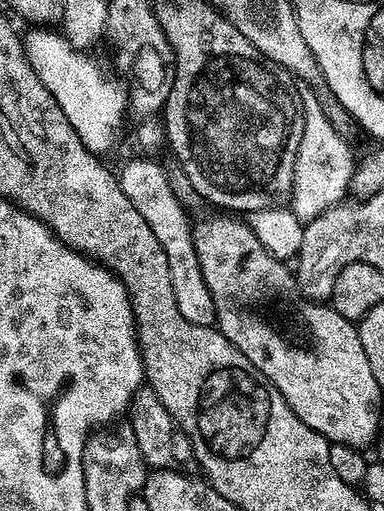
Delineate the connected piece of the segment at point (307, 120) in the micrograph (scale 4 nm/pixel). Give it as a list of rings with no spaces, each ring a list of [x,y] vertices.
[[[299,83],[298,93],[304,110],[304,134],[300,134],[300,146],[296,150],[294,185],[290,191],[288,207],[303,222],[315,220],[324,210],[343,203],[350,192],[350,179],[354,173],[356,155],[346,145],[346,136],[336,130],[322,108],[314,87]]]

